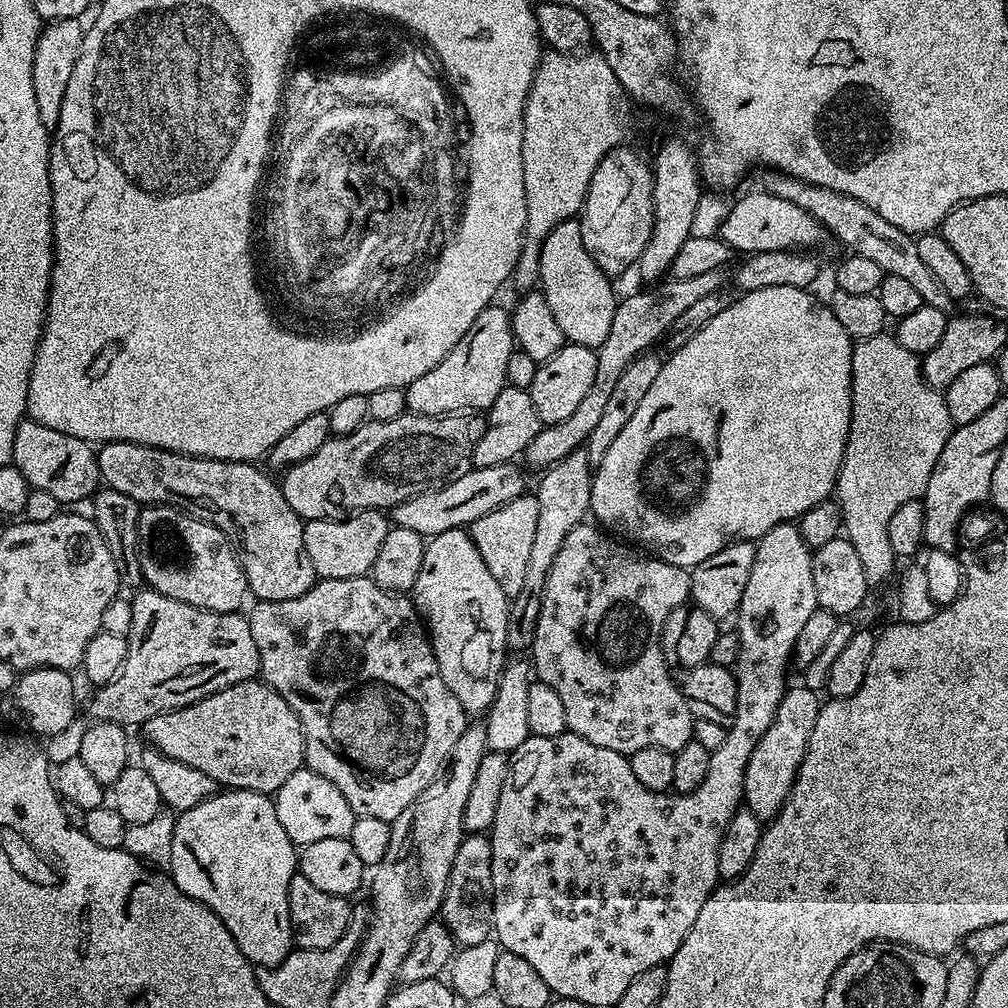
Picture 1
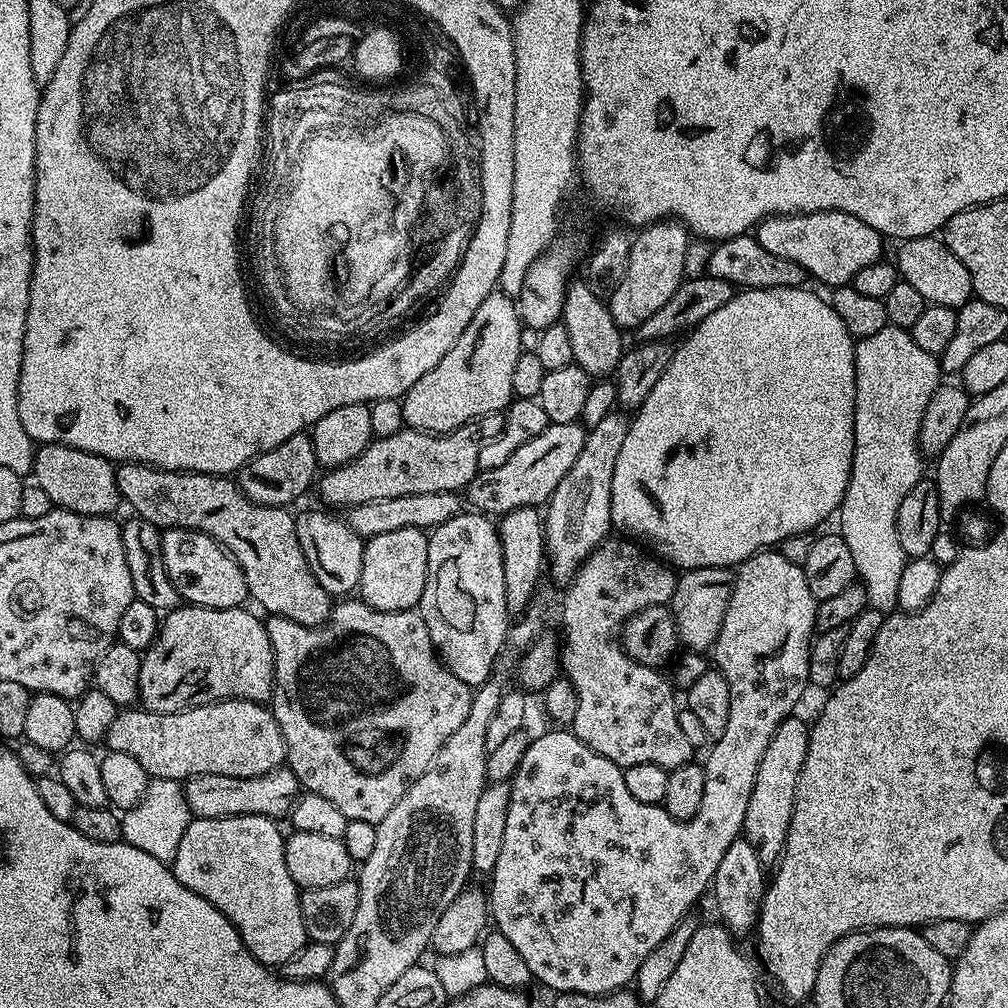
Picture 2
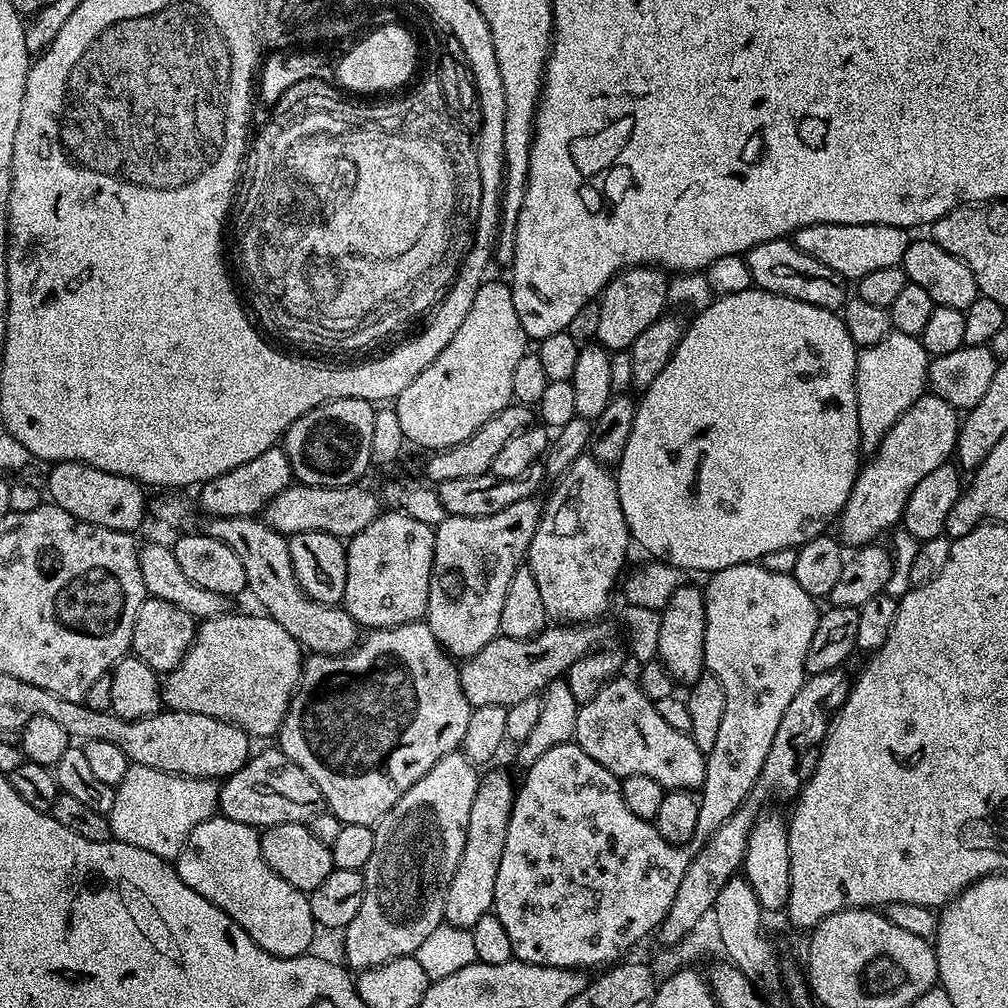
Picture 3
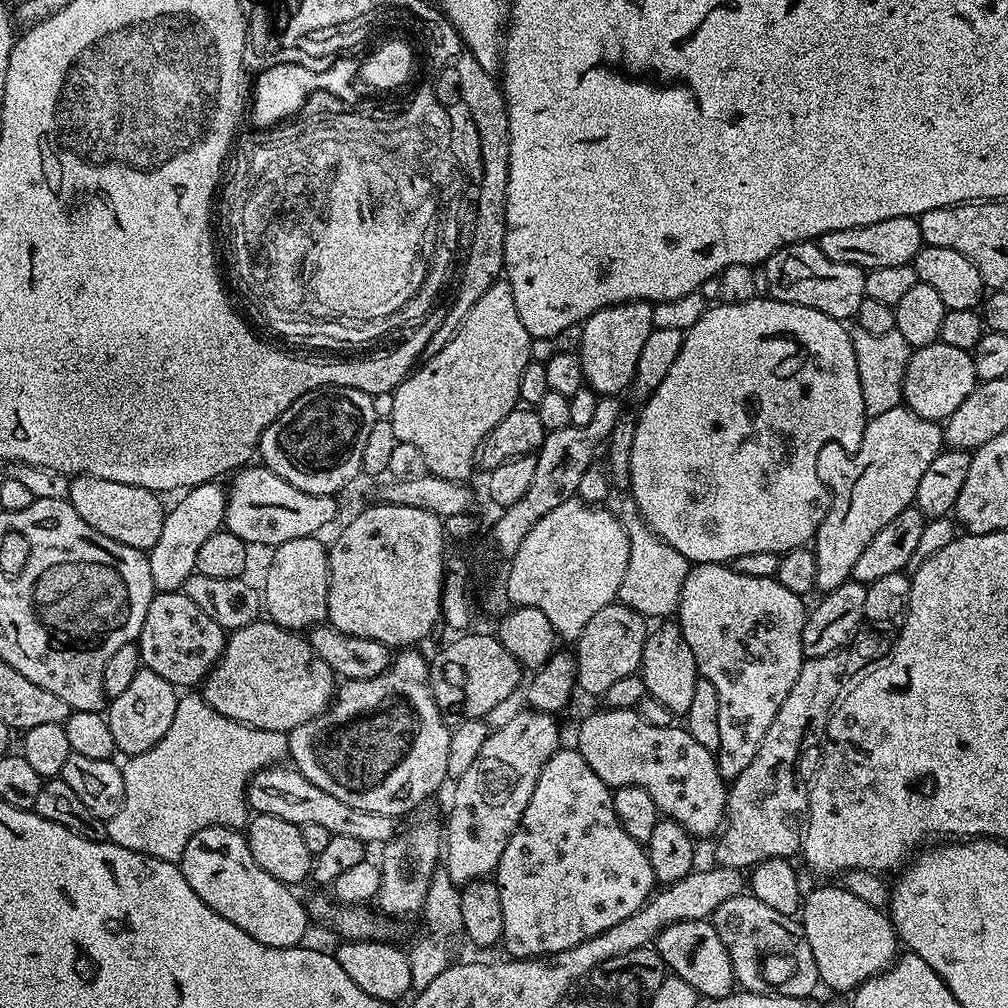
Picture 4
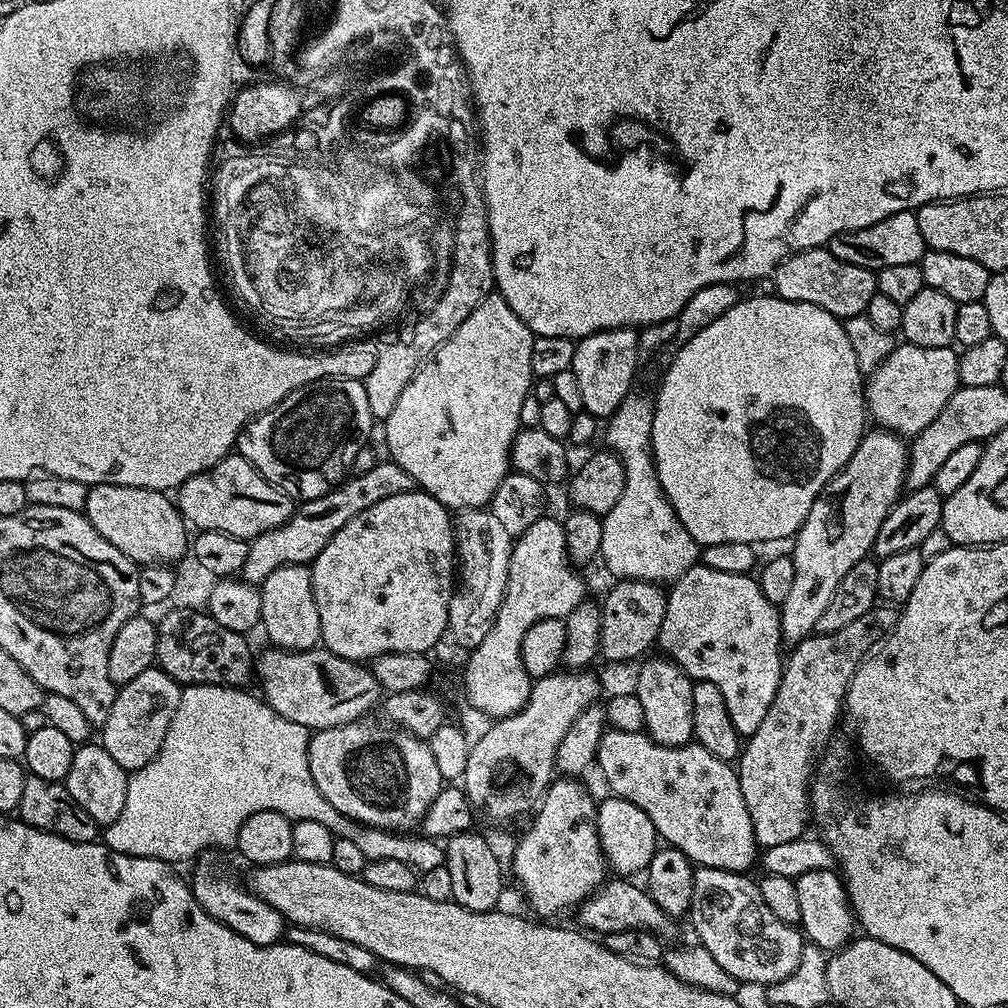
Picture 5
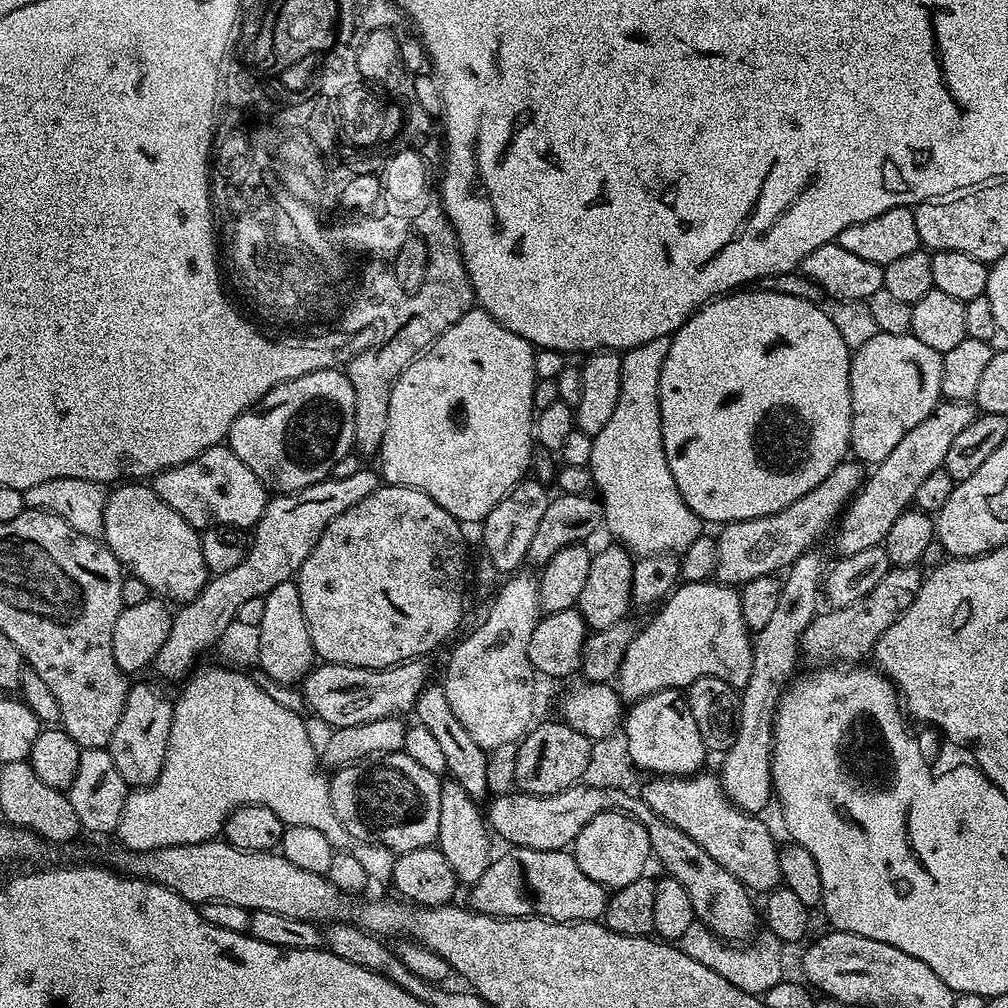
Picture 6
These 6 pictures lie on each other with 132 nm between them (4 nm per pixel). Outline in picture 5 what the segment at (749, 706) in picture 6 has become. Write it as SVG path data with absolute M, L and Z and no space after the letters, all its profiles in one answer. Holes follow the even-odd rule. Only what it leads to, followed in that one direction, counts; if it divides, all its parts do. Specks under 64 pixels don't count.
M865 431L850 462L820 491L814 506L810 506L810 514L806 514L806 522L802 522L791 541L794 582L786 602L778 605L780 634L785 645L795 646L816 632L818 618L830 606L838 582L858 562L869 559L882 522L886 522L889 510L905 491L909 445L895 432L875 431Z

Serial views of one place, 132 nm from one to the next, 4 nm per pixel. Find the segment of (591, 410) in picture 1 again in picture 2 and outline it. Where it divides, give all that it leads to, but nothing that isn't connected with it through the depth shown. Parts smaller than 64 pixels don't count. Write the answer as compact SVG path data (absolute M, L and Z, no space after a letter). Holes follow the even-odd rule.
M580 422L549 424L538 438L530 438L526 446L510 454L510 462L494 470L477 471L466 489L468 500L475 511L489 517L499 518L519 508L534 508L547 505L548 499L558 490L558 482L566 478L570 466L574 466L578 454L588 437L585 425Z

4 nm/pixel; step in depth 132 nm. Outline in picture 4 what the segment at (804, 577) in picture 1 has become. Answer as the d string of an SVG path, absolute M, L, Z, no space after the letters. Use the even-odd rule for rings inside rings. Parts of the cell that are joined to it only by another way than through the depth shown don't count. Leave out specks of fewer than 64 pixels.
M692 564L689 567L674 616L682 630L682 636L686 638L694 654L696 668L701 677L714 682L714 690L718 690L718 730L732 730L720 739L721 742L730 744L724 748L740 750L740 754L758 754L758 746L762 738L766 738L766 730L770 730L770 722L774 722L774 714L778 714L782 702L786 702L786 694L790 694L790 686L794 686L806 659L802 650L802 626L806 615L804 603L806 603L805 597L794 594L794 590L786 590L786 586L782 586L782 582L778 582L775 578L750 578L750 574L738 574L728 564Z

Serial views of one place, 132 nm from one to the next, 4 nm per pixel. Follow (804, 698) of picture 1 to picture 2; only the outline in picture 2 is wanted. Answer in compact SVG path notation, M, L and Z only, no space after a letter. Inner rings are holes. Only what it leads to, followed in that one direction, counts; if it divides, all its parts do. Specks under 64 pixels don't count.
M799 715L788 716L774 730L762 762L758 762L758 778L754 778L754 790L750 790L750 803L746 806L743 839L755 844L758 858L766 866L772 866L784 853L788 831L794 814L794 802L798 790L798 778L802 774L802 762L808 749L809 721L799 720Z

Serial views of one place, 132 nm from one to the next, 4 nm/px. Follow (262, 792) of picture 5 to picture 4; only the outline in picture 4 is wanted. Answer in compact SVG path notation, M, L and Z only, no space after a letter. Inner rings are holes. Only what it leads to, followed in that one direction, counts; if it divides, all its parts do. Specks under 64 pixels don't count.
M181 695L176 701L174 722L170 730L150 750L123 761L124 801L122 810L107 821L107 839L126 850L150 854L154 858L179 861L186 842L207 828L243 829L250 809L246 803L246 789L249 780L263 768L273 767L274 762L289 759L288 738L285 733L274 730L251 728L234 718L226 718L204 701L203 695ZM440 866L432 874L432 881L426 894L426 902L422 909L422 916L428 919L424 933L416 940L413 948L407 949L410 962L410 978L413 989L419 990L430 986L442 970L446 970L457 959L456 939L464 936L462 926L462 906L460 905L460 888L453 883L447 868Z

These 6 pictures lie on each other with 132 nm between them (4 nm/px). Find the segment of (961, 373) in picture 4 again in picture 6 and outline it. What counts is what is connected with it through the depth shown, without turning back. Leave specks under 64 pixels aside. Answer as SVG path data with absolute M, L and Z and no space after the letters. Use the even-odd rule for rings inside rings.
M877 331L874 338L855 349L851 357L850 452L857 461L875 466L881 464L886 454L890 454L890 450L894 450L894 446L898 446L898 442L941 403L942 354L930 350L930 346L918 342L911 334L903 336Z

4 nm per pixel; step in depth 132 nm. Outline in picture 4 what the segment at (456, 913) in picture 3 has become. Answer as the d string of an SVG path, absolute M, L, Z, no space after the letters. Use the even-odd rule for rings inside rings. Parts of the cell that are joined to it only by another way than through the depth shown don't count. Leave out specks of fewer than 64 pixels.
M523 711L510 717L501 728L493 727L486 742L482 742L482 750L478 750L478 758L474 758L466 774L455 777L452 813L448 816L448 828L446 824L446 835L442 840L442 864L457 886L469 884L472 880L483 880L495 873L502 850L506 850L506 842L510 842L530 802L530 794L534 794L534 786L538 786L538 774L542 774L542 766L546 766L549 758L561 747L560 728L556 725L557 717L553 713Z

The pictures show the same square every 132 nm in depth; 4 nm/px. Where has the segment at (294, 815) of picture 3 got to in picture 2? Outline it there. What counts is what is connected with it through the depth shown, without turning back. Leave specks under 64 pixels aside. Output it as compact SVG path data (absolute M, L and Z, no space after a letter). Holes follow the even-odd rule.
M281 766L258 778L230 778L226 774L198 774L183 781L184 797L193 817L226 818L227 816L287 817L294 801L301 795L300 779L292 769Z

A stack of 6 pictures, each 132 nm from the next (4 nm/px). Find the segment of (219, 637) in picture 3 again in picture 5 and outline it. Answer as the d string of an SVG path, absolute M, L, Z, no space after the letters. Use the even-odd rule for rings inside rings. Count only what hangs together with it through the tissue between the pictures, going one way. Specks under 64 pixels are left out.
M317 646L301 652L288 652L284 648L265 647L265 652L255 657L254 676L259 682L259 695L282 718L298 722L309 730L333 728L363 720L372 707L382 700L380 683L374 678L371 667L347 660Z

